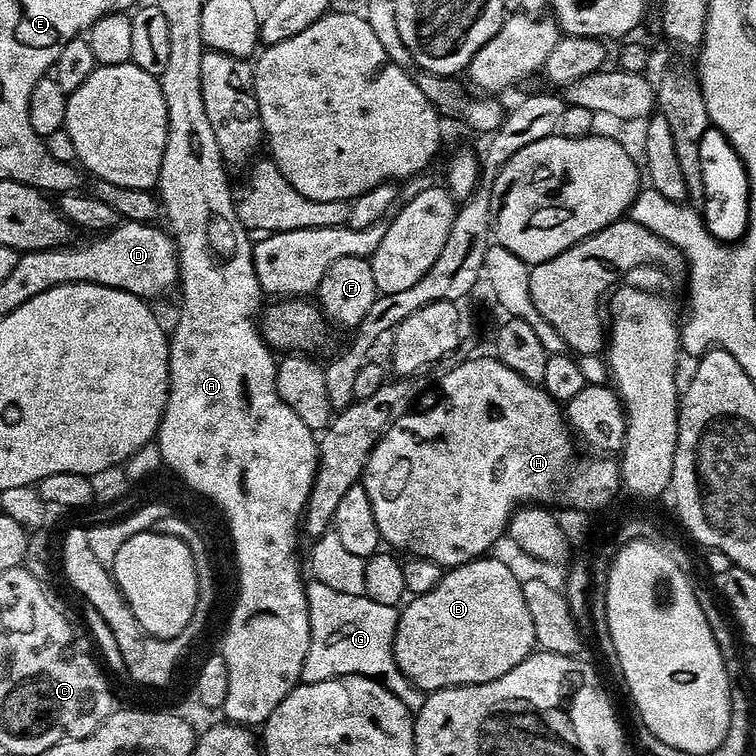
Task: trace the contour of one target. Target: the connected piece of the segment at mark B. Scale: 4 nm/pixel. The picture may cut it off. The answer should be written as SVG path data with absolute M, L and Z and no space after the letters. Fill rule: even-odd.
M492 558L471 560L469 564L447 569L434 590L412 596L399 609L400 617L394 634L394 658L405 678L425 694L443 688L494 682L508 670L514 670L514 666L532 655L537 647L534 623L523 598L521 577L516 577L502 561L488 559Z

